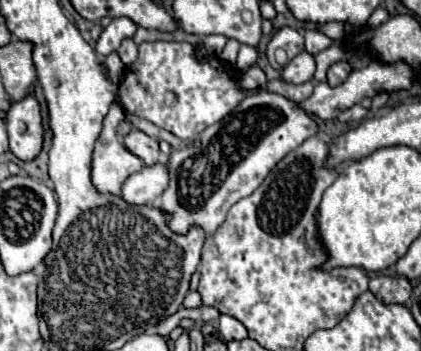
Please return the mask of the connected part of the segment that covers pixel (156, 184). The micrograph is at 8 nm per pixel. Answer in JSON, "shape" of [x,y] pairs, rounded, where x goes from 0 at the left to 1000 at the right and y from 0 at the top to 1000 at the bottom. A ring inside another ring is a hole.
{"shape":[[[368,467],[354,479],[344,473],[292,519],[283,558],[321,587],[363,587],[397,536],[397,519],[401,501],[392,467]]]}

